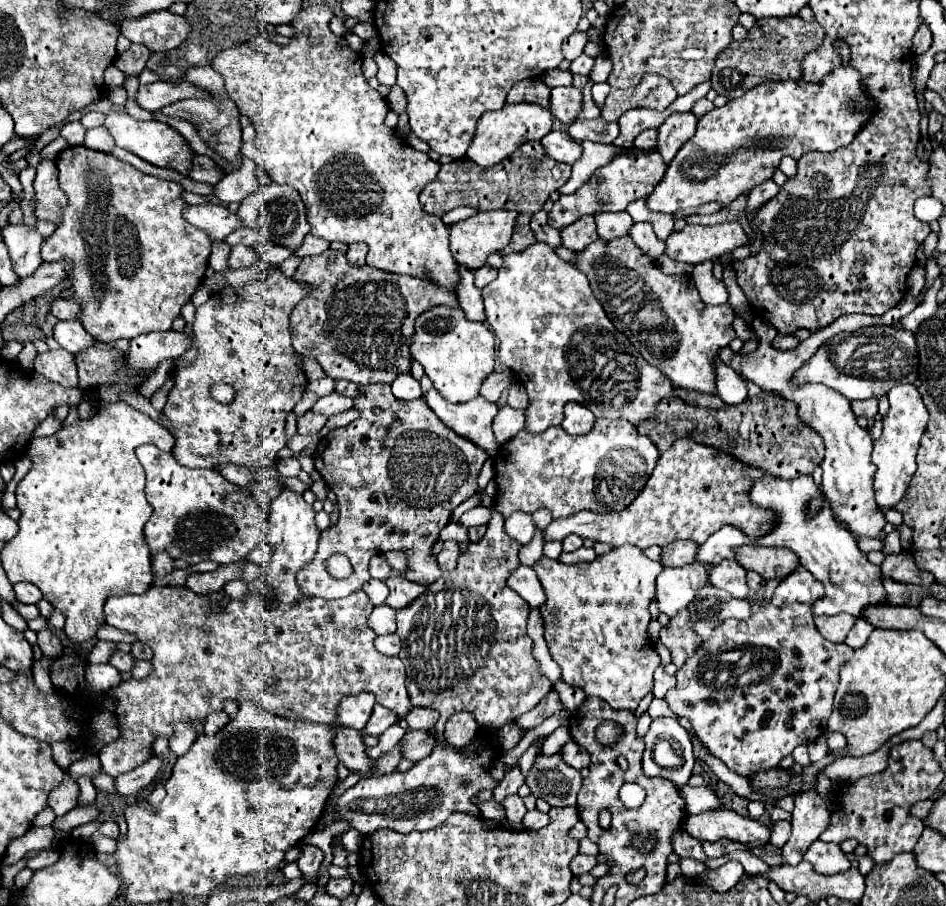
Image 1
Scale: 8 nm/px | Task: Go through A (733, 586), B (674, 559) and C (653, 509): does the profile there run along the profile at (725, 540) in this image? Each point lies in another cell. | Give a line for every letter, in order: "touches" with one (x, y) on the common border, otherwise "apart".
A: touches (723, 560)
B: touches (696, 552)
C: touches (733, 527)

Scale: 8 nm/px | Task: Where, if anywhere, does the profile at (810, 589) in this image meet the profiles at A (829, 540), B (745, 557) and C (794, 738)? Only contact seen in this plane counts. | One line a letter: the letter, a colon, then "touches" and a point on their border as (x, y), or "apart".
A: touches (817, 580)
B: touches (791, 572)
C: touches (790, 603)

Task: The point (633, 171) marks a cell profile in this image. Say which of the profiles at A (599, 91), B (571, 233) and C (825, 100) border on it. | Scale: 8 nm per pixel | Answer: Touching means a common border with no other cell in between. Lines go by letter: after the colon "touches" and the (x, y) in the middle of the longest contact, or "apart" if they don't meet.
A: apart
B: touches (577, 219)
C: touches (658, 183)

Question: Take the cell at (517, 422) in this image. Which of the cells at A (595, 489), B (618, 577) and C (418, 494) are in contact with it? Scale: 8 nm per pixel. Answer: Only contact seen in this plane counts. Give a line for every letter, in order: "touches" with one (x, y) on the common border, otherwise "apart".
A: touches (512, 437)
B: apart
C: apart

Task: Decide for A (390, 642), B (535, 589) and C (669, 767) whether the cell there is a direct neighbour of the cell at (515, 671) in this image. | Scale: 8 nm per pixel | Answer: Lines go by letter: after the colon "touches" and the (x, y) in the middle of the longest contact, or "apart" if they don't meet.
A: touches (400, 642)
B: touches (515, 591)
C: apart

